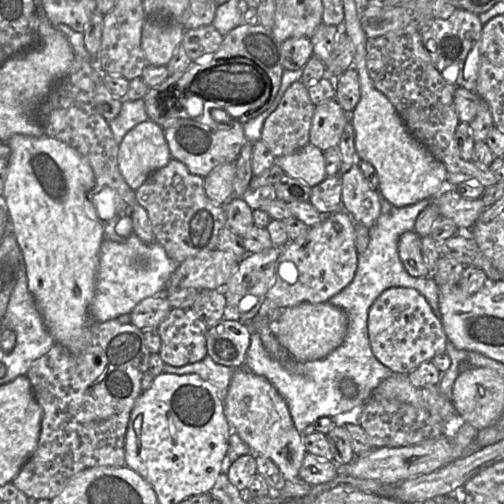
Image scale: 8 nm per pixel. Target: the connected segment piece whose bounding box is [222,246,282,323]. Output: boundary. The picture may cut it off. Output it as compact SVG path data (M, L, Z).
M273 246L263 252L249 253L242 259L229 281L223 286L222 292L226 296L224 319L250 323L257 316L272 284L275 264L281 254L281 248Z

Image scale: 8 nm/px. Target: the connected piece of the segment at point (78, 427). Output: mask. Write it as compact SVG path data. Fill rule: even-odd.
M109 320L90 323L86 330L86 345L80 354L74 354L65 346L55 343L47 353L33 361L26 376L42 408L41 431L35 452L11 483L27 497L52 500L74 475L84 469L124 466L128 422L143 392L141 381L148 371L150 355L142 330L131 323L119 324L116 320Z

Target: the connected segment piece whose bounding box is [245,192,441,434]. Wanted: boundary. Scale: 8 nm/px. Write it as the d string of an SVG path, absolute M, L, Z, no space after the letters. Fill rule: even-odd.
M379 192L381 202L381 212L376 223L369 228L369 244L363 253L358 253L358 265L355 276L351 283L343 290L330 298L327 302L342 308L348 317L347 334L343 343L328 354L326 357L313 361L297 361L294 358L284 362L272 358L265 349L261 337L257 332L251 333L251 342L247 350L245 367L254 374L266 377L277 389L279 394L285 399L293 423L296 429L302 434L303 430L310 424L313 424L318 418L327 416L341 422L343 417L355 416L355 413L371 397L372 391L386 378L394 372L382 364L373 354L368 333L368 313L376 298L387 288L407 287L414 288L422 294L431 306L436 317L441 318L439 308L439 286L433 278L413 277L405 269L398 252L399 239L407 231L414 231L416 219L432 201L433 198L423 199L416 204L396 207L391 204ZM344 379L352 379L357 385L357 395L355 397L346 397L340 385Z

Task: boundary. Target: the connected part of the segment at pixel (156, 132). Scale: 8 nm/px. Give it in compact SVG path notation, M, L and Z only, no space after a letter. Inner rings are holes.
M151 120L135 126L119 144L119 170L134 191L171 158L164 129Z

